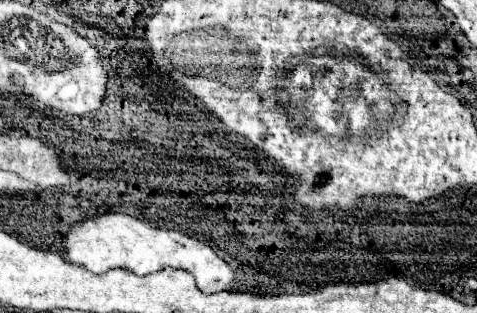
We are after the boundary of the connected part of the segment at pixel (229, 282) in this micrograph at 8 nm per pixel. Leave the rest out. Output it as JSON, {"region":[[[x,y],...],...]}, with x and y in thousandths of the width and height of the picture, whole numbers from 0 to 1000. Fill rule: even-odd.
{"region":[[[220,681],[153,719],[136,757],[136,796],[149,840],[174,847],[191,872],[220,872],[249,853],[287,879],[312,879],[342,853],[367,853],[405,872],[413,917],[434,942],[451,930],[484,930],[497,904],[497,879],[480,859],[480,847],[426,770],[392,757],[375,738],[304,719],[300,706],[258,681]]]}

